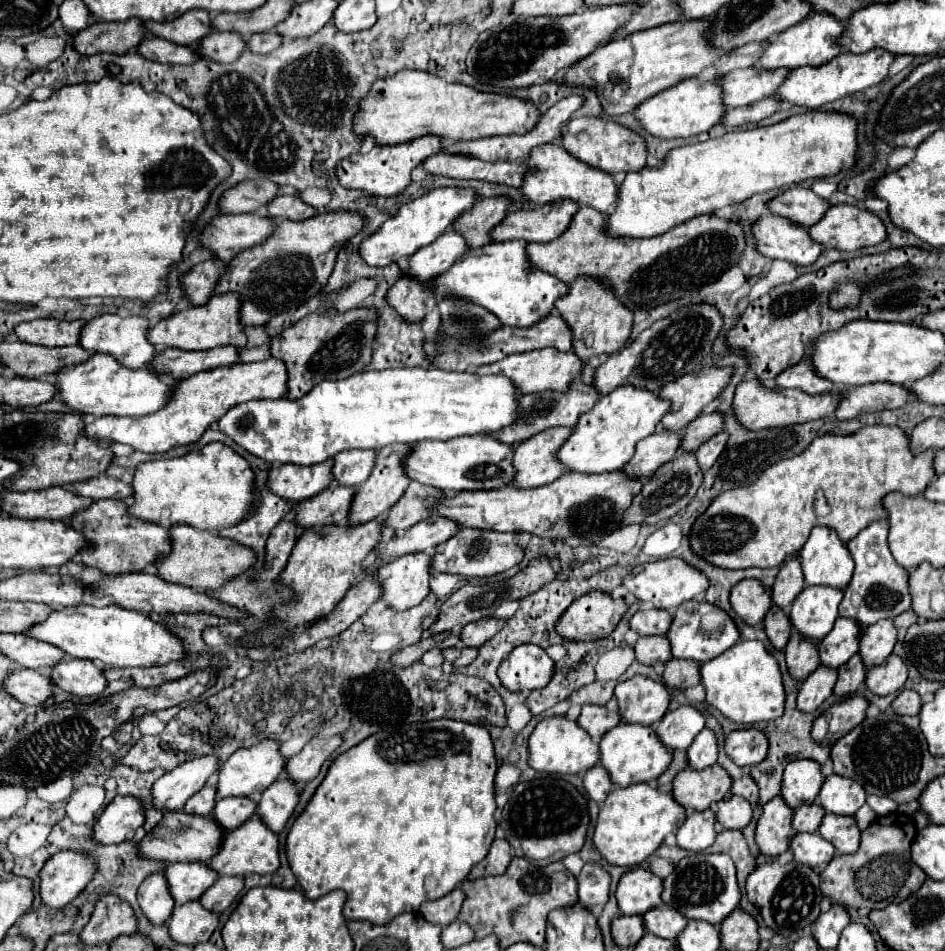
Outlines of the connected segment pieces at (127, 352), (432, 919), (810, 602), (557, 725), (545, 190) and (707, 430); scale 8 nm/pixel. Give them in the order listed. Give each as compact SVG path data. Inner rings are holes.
M101 315L101 317L95 317L91 319L83 331L81 331L81 341L79 345L83 349L89 349L89 351L97 351L97 353L109 353L113 355L115 359L119 359L119 363L123 363L125 367L143 367L147 365L155 355L157 355L157 349L155 345L151 345L147 341L147 331L149 331L149 321L147 317L141 317L141 315L133 315L133 317L119 317L119 315Z
M453 889L451 893L443 895L437 901L427 901L421 907L421 915L429 921L429 923L437 923L437 925L449 925L451 921L455 921L455 917L459 915L463 903L463 893L459 889Z
M805 587L793 601L789 621L809 641L821 641L837 619L837 607L843 599L843 591L831 591L831 587Z
M549 717L539 721L529 737L529 765L535 771L575 775L591 769L597 763L599 763L599 745L589 735L585 735L585 731L577 727L575 721L569 721L565 717Z
M551 143L547 147L535 147L527 161L529 173L523 179L523 193L535 205L545 205L555 199L575 199L581 205L589 205L601 213L611 213L617 207L617 191L619 185L615 177L607 171L595 169L565 151L563 147Z
M719 411L701 415L699 419L695 419L695 423L689 423L689 427L683 431L681 449L683 451L699 449L699 445L703 445L713 435L717 435L723 429L723 425L725 425L725 415Z

